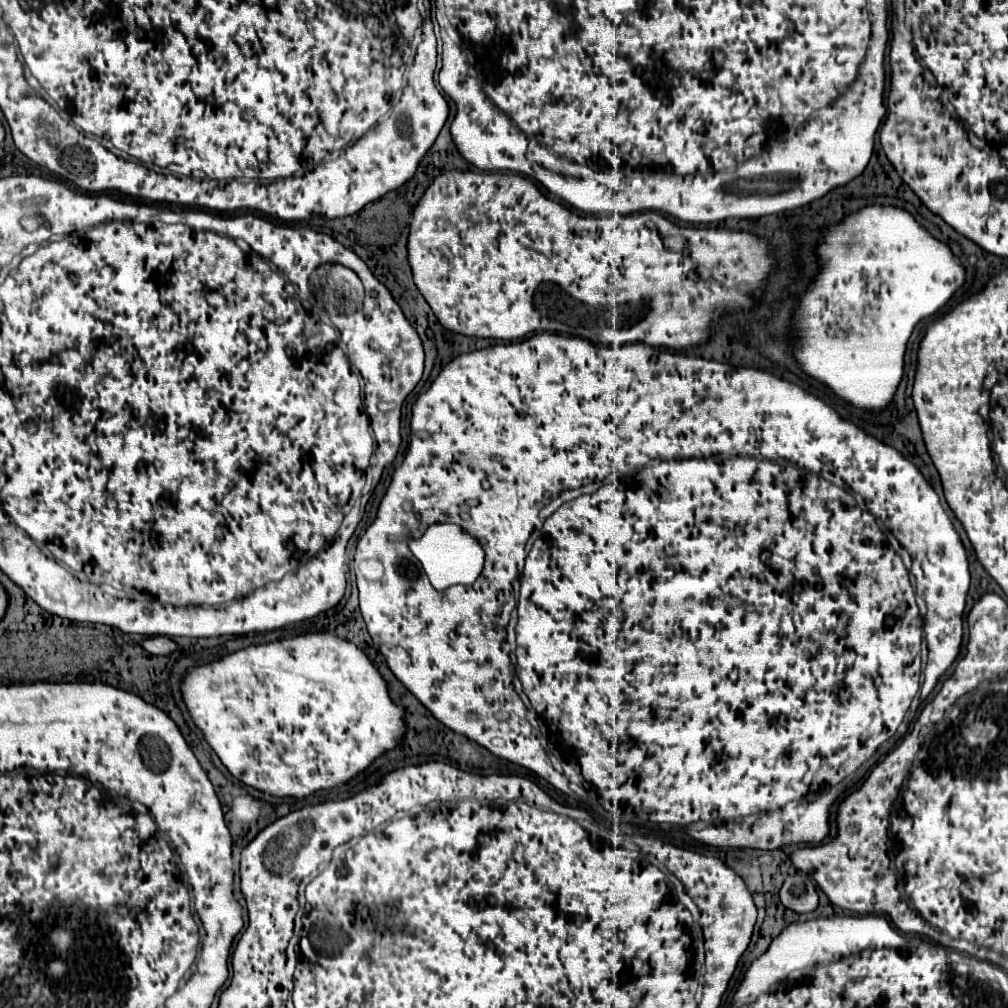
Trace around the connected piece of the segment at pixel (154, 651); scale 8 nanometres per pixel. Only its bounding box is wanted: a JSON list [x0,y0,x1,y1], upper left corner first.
[141,637,177,655]

